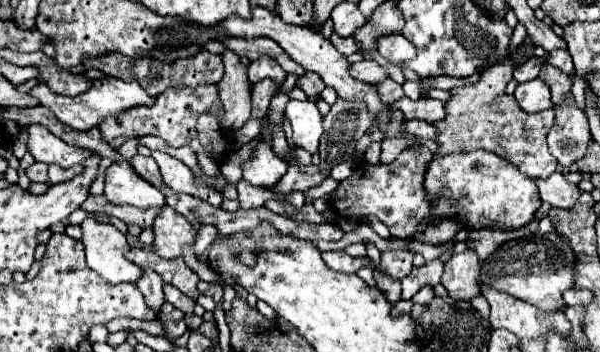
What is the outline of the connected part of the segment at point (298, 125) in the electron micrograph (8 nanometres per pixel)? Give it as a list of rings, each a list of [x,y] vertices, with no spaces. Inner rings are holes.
[[[290,100],[286,106],[286,118],[292,124],[292,142],[298,148],[308,150],[310,154],[318,152],[318,142],[324,132],[322,114],[318,112],[314,102]]]

